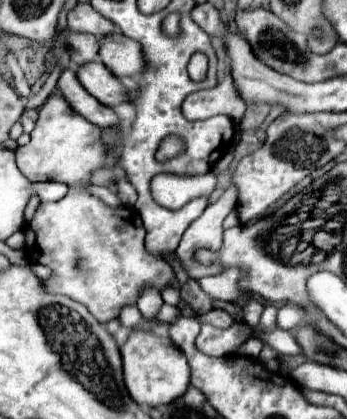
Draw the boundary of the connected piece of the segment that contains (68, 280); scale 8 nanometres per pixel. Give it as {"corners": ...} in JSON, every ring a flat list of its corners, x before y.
{"corners":[[52,93,48,101,42,105,38,115,38,125,32,131,32,139,28,145,16,149,16,163,18,169,32,181,62,181,69,187,69,192,60,201,40,203,34,219,26,223,26,253,30,261,46,265,54,271,54,275,44,281,46,289,50,293,68,295,70,299,86,305,98,321,108,323,110,319,118,317,118,311,124,305,132,305,138,301,140,289,144,285,154,285,156,289,164,289,168,283,174,287,180,287,172,267,146,251,144,247,144,225,134,209,112,209,106,203,102,203,98,197,88,192,88,185,92,177,92,171,101,167,108,156,108,149,102,143,100,129,94,129,90,121,86,121,82,115,78,115,70,103,60,95]]}

